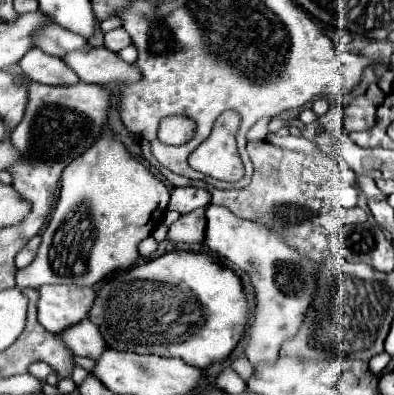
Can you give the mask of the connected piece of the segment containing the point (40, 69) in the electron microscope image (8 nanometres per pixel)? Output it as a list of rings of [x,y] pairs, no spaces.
[[[28,50],[18,62],[18,68],[34,82],[50,86],[70,86],[78,82],[78,76],[60,60],[42,50]]]

